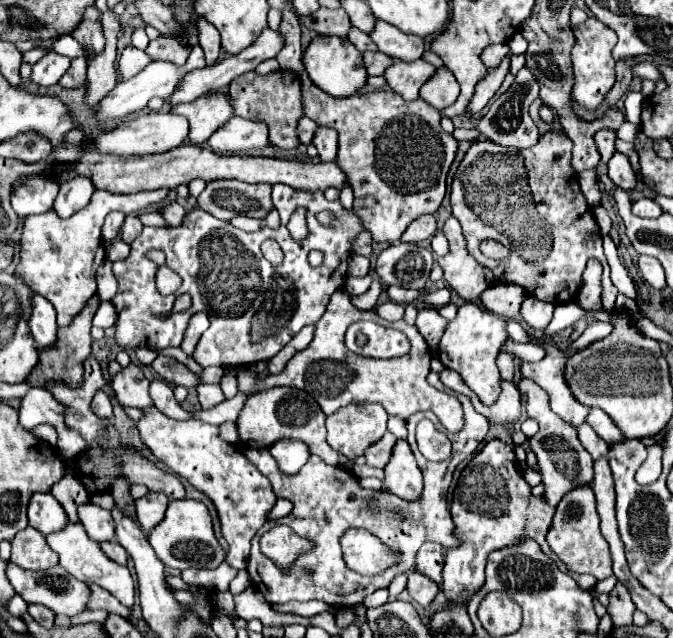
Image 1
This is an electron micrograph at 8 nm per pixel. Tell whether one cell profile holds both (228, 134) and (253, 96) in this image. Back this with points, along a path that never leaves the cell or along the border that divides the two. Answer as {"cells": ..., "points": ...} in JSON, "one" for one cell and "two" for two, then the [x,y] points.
{"cells":"two","points":[[235,115],[250,120],[254,119],[266,122],[269,128],[269,139],[271,145]]}

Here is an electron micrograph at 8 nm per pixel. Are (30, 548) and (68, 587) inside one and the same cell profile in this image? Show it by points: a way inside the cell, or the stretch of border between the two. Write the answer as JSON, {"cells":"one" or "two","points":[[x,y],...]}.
{"cells":"two","points":[[9,562],[17,564],[18,566],[20,566],[20,568],[23,568],[24,570],[34,572],[48,571],[50,568],[59,565]]}

